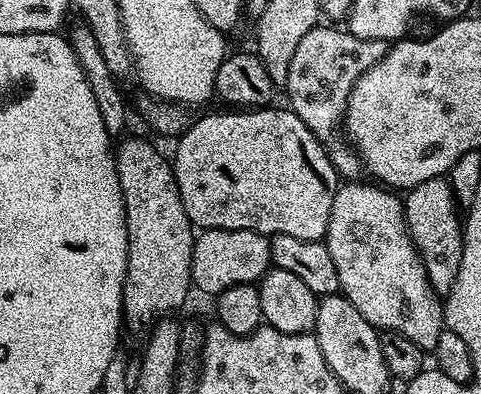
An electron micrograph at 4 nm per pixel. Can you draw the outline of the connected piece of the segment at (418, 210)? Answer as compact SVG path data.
M446 177L421 180L421 184L406 191L402 203L407 231L423 262L429 284L436 294L445 296L453 288L453 280L457 280L457 268L461 268L463 255L461 207L455 201L453 188Z

